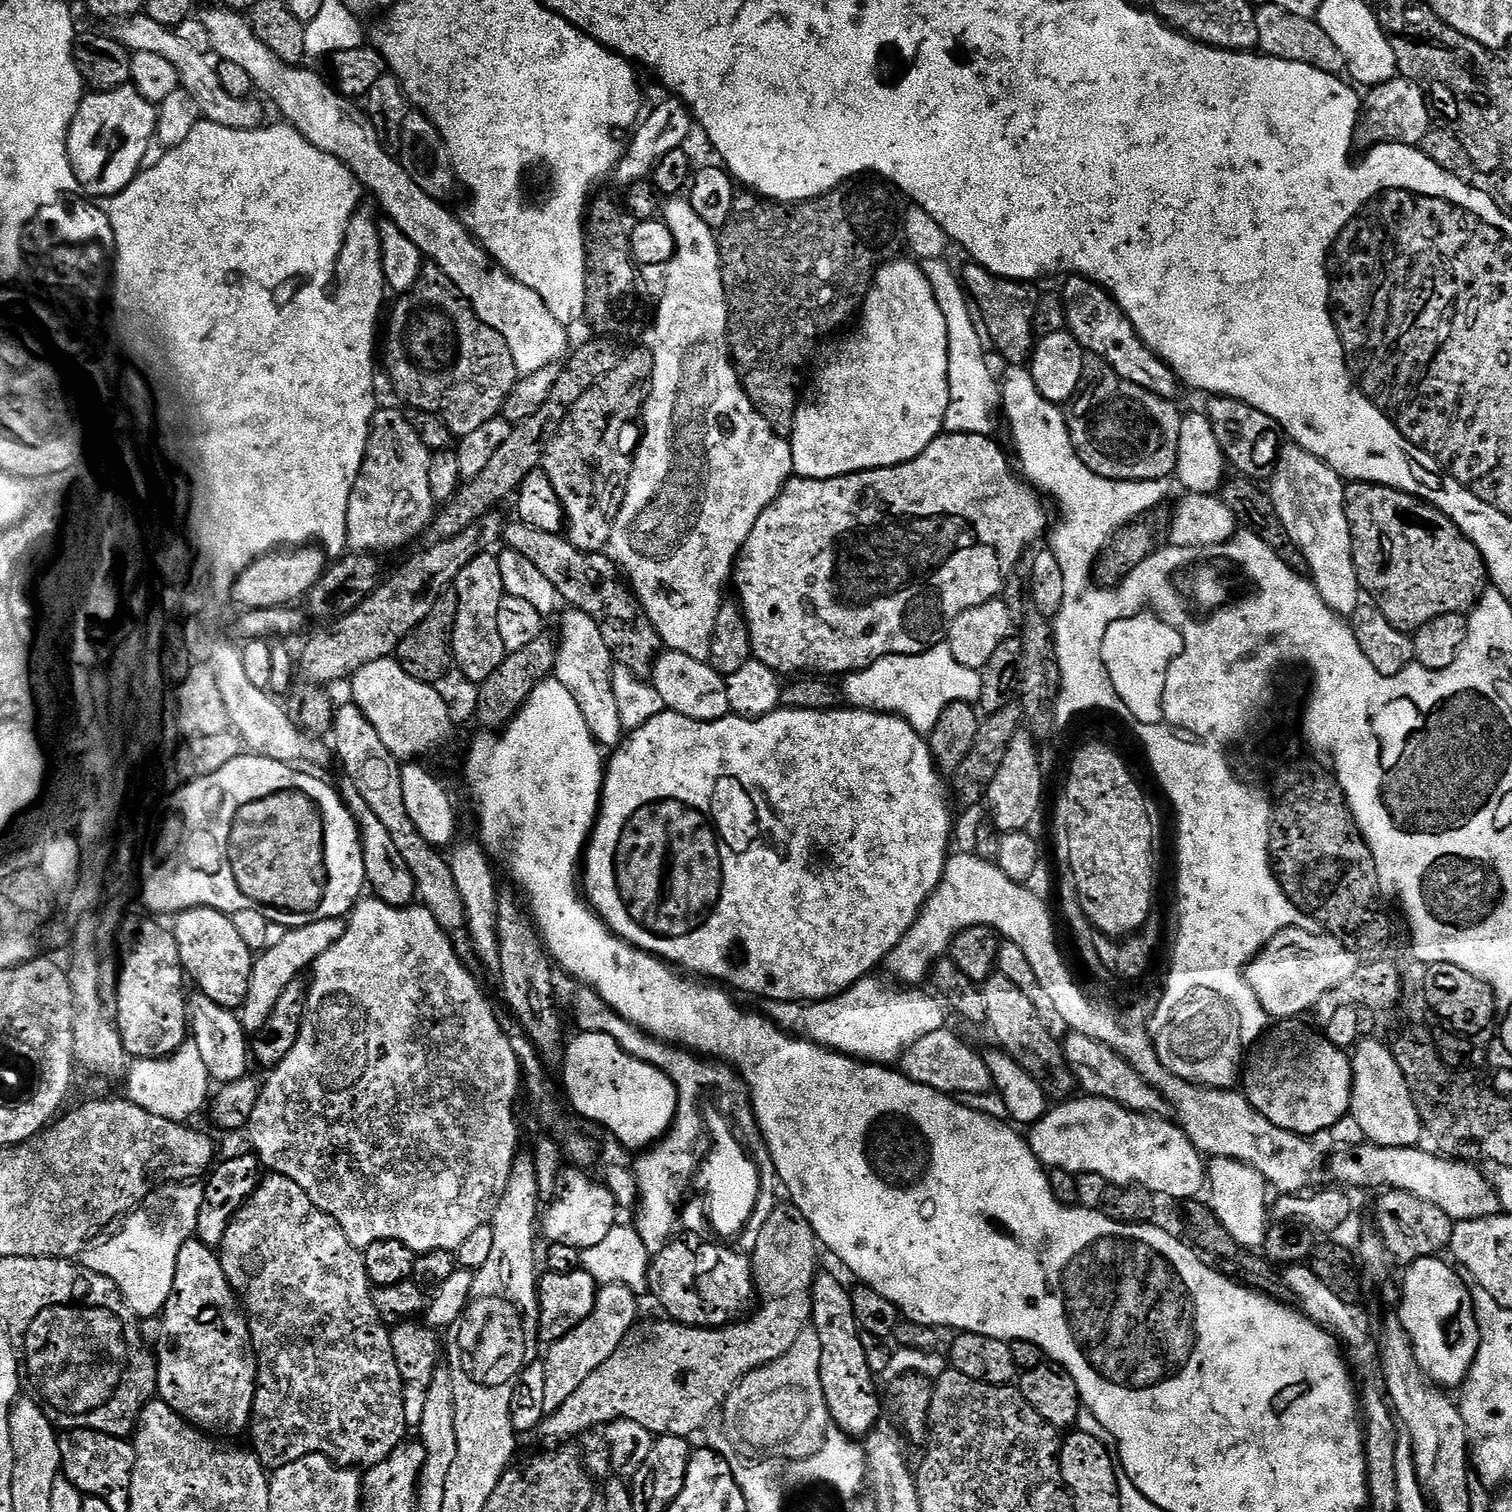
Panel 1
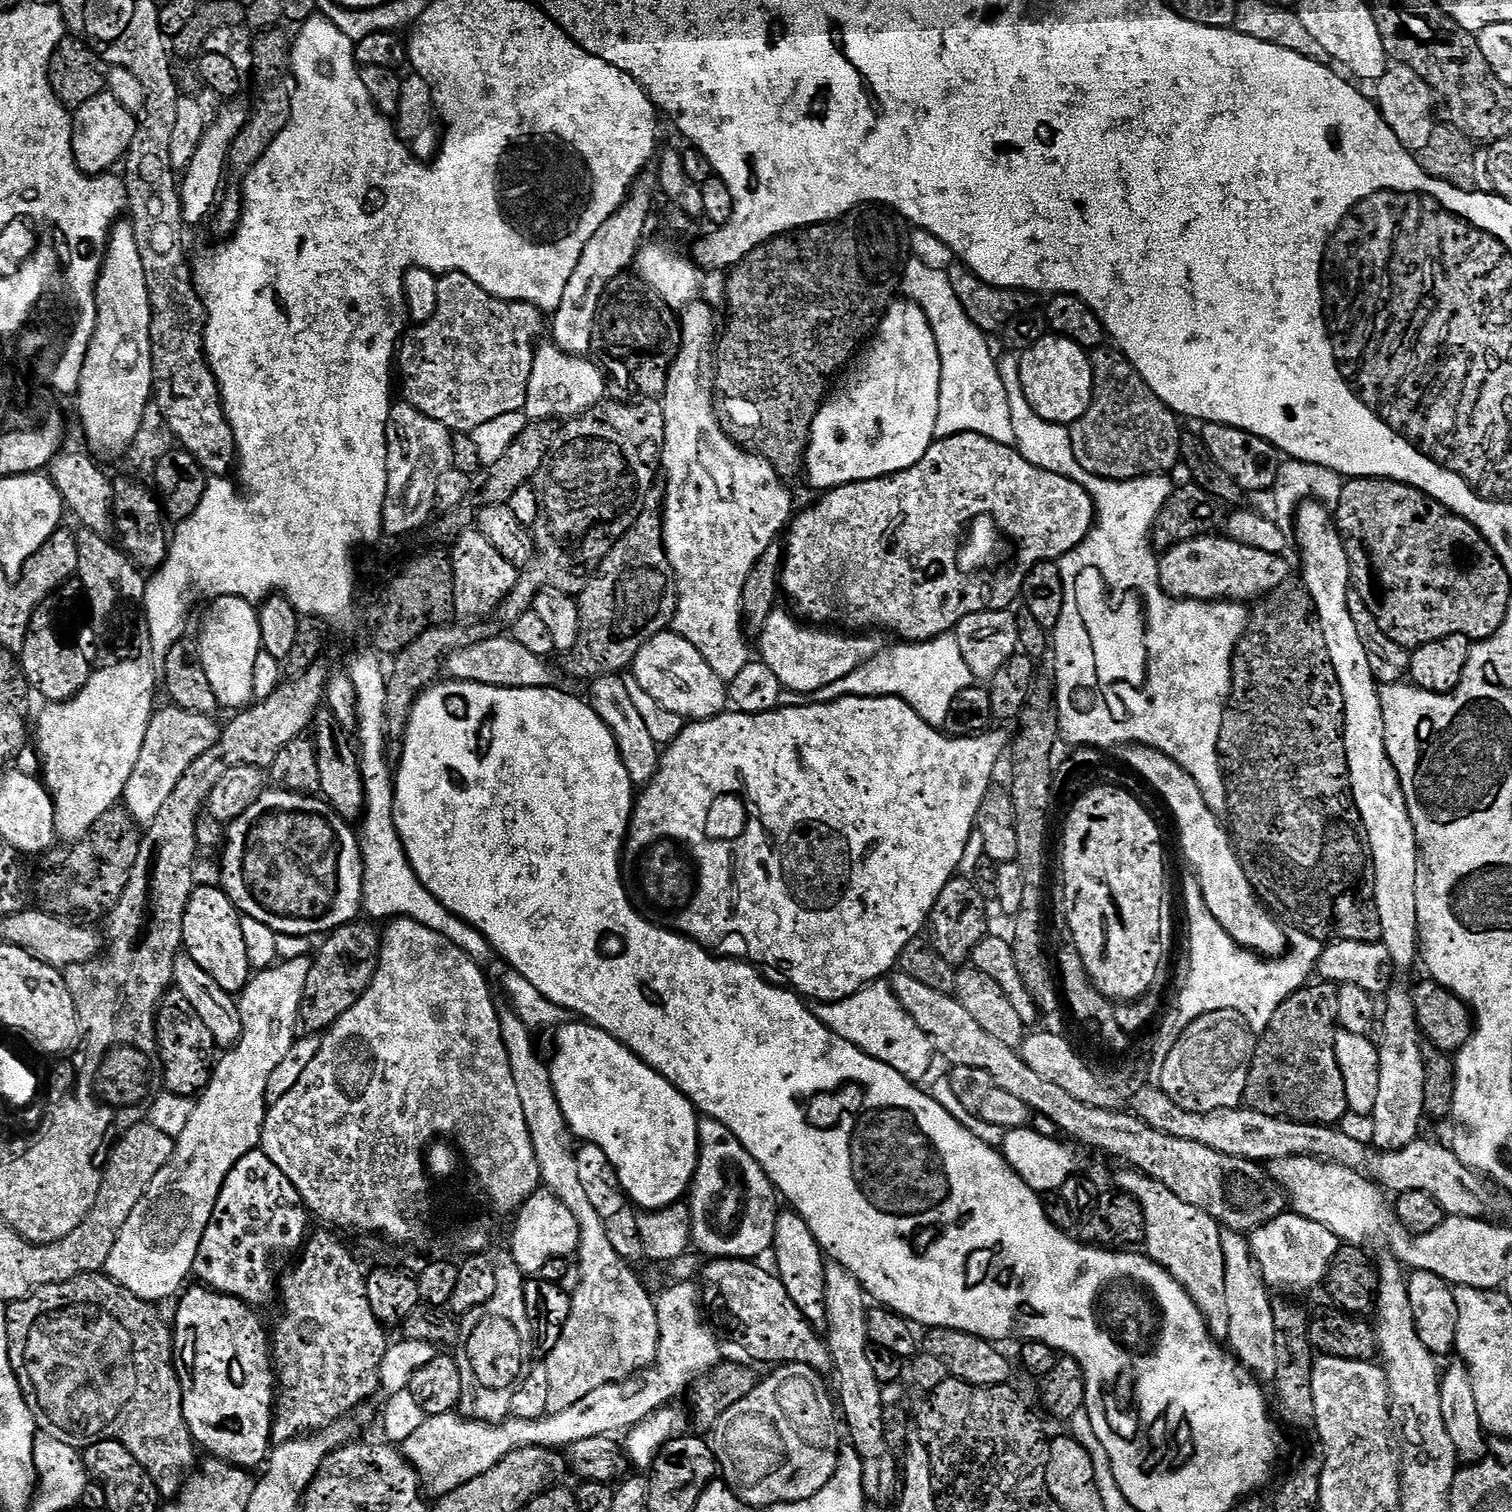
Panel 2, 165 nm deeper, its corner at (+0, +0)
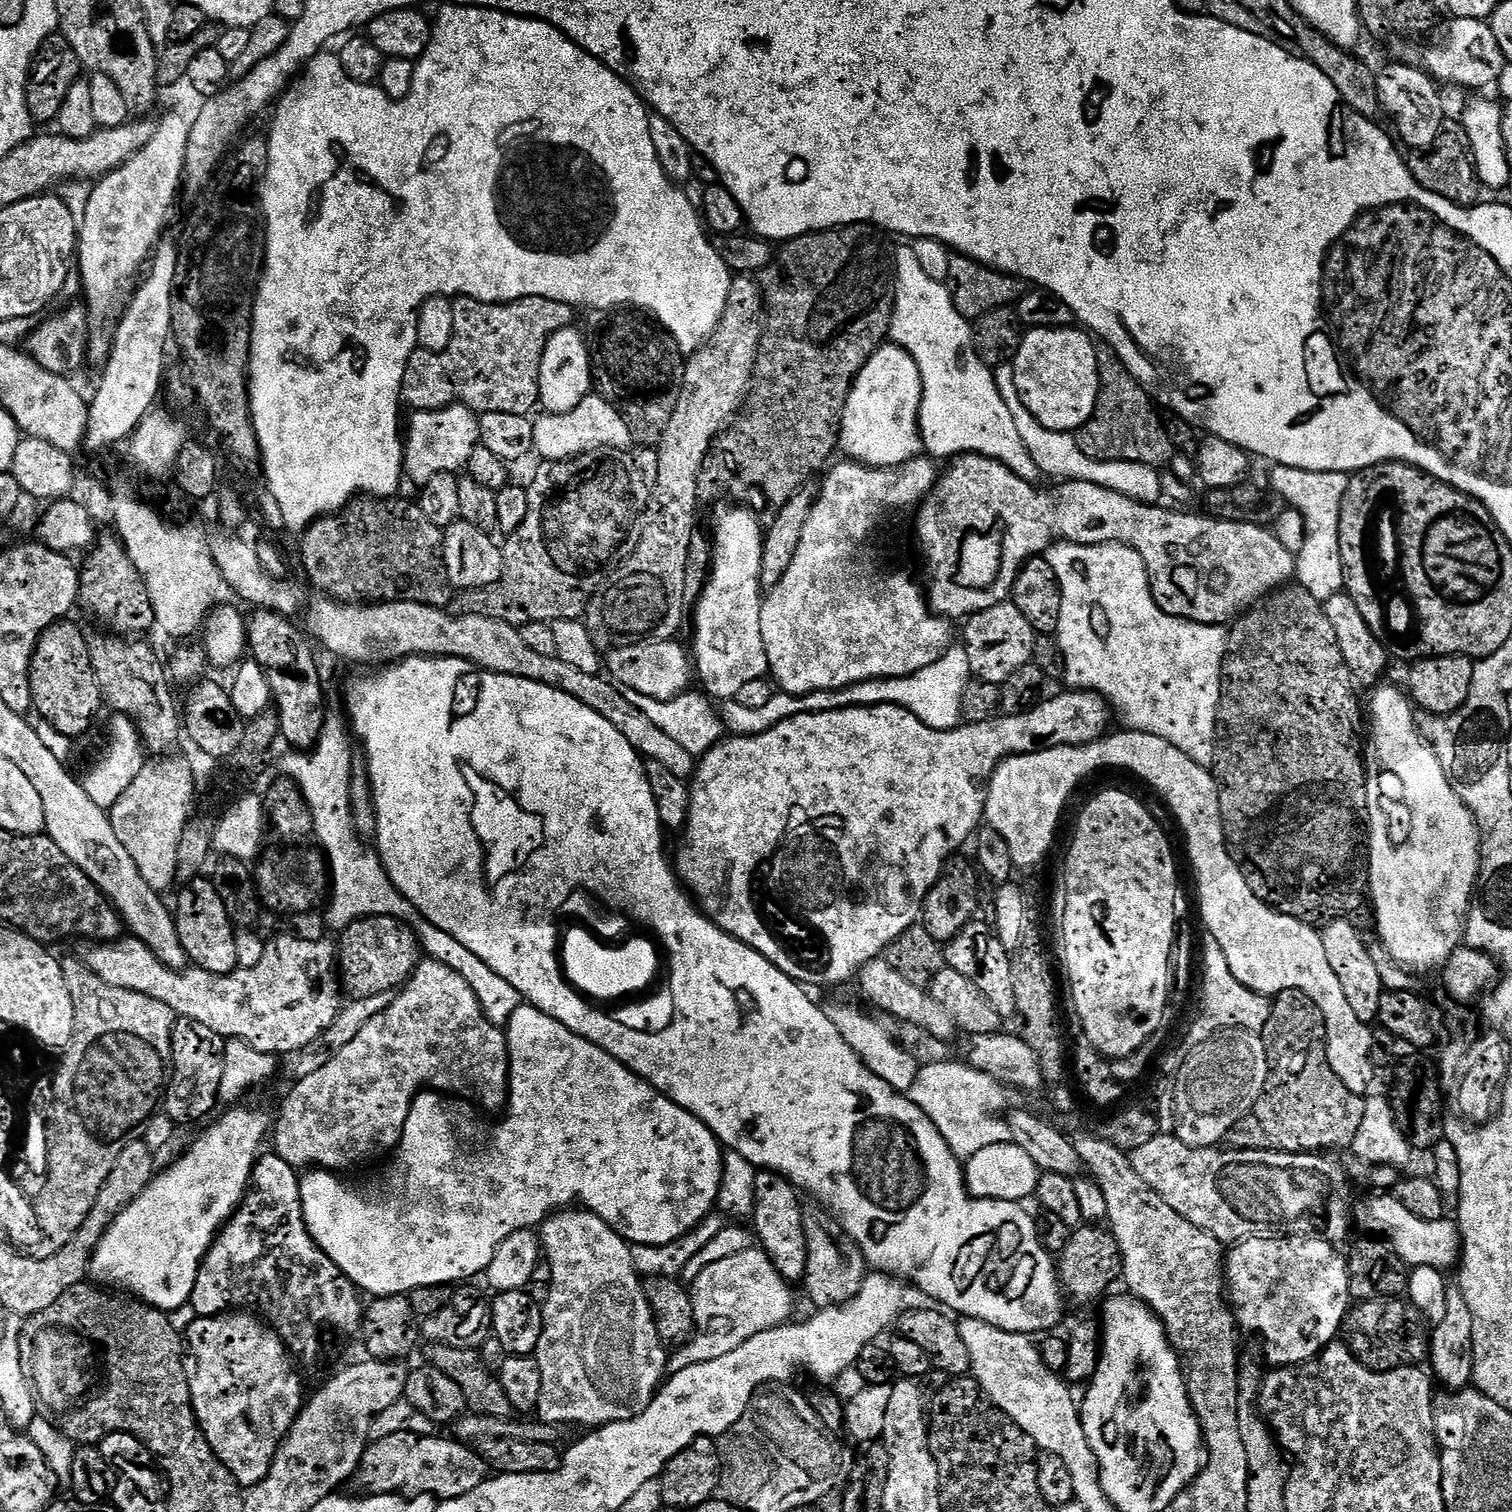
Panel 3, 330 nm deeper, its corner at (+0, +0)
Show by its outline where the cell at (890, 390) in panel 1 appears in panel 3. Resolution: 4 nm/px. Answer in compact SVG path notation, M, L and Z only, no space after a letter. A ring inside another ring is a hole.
M896 343L881 344L880 349L866 362L866 366L862 366L858 378L852 382L852 389L846 398L846 406L840 419L839 451L844 451L849 461L867 464L870 468L897 468L908 460L917 459L922 452L919 422L922 400L923 379L914 358Z

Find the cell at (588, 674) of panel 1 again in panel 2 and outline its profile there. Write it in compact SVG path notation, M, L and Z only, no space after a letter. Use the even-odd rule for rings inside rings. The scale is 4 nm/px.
M619 675L597 676L590 684L590 703L598 718L602 718L602 722L606 722L606 726L614 734L614 742L618 746L622 766L626 766L626 774L630 774L630 782L637 789L643 790L655 778L656 771L660 768L662 748L650 736L645 719L638 714L638 706L634 706L633 689L628 689L620 679Z

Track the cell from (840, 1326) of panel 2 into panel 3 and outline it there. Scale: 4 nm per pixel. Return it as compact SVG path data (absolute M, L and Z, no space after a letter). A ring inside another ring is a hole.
M805 1203L800 1209L804 1249L808 1255L802 1287L808 1291L808 1296L816 1303L817 1309L843 1306L855 1298L864 1281L864 1252L849 1238L848 1232L840 1225L839 1220L823 1204L811 1203Z

